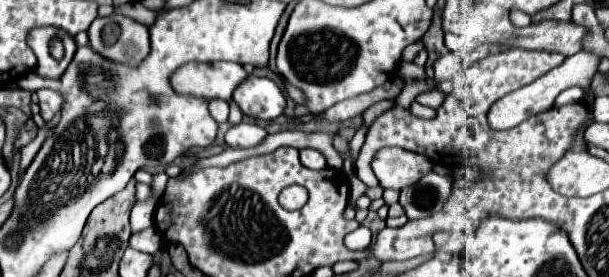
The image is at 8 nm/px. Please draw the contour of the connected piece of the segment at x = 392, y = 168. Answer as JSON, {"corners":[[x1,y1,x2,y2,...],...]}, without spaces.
{"corners":[[394,146,380,148,372,160,372,170,380,180,380,186,394,190,402,190,416,184,432,169,433,163,426,156]]}

